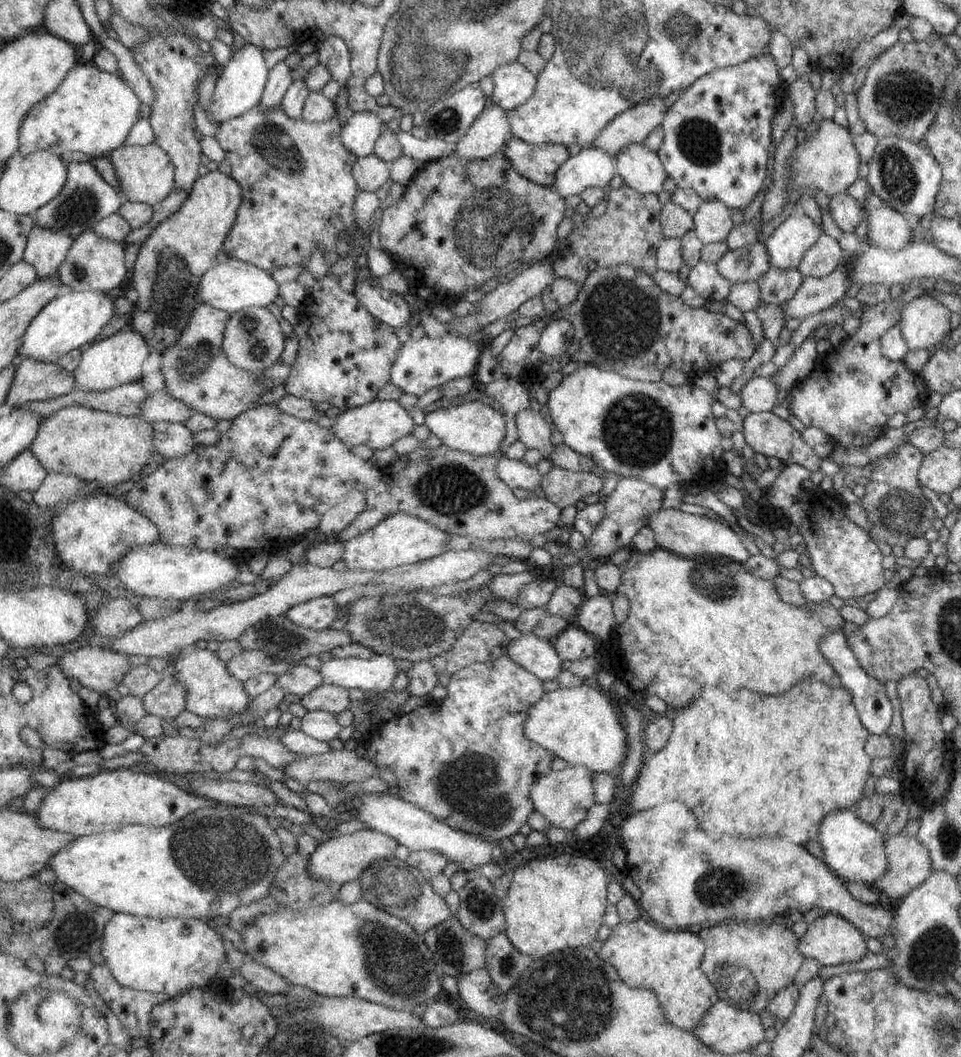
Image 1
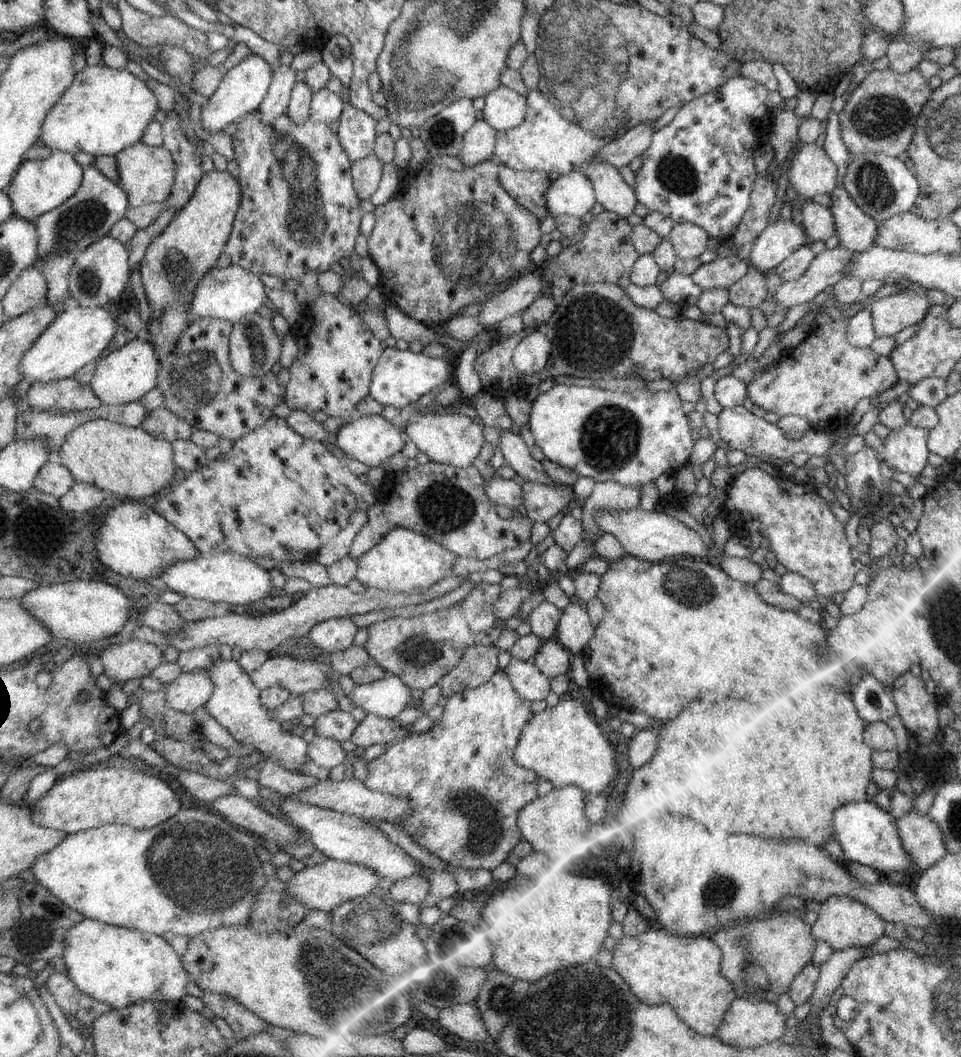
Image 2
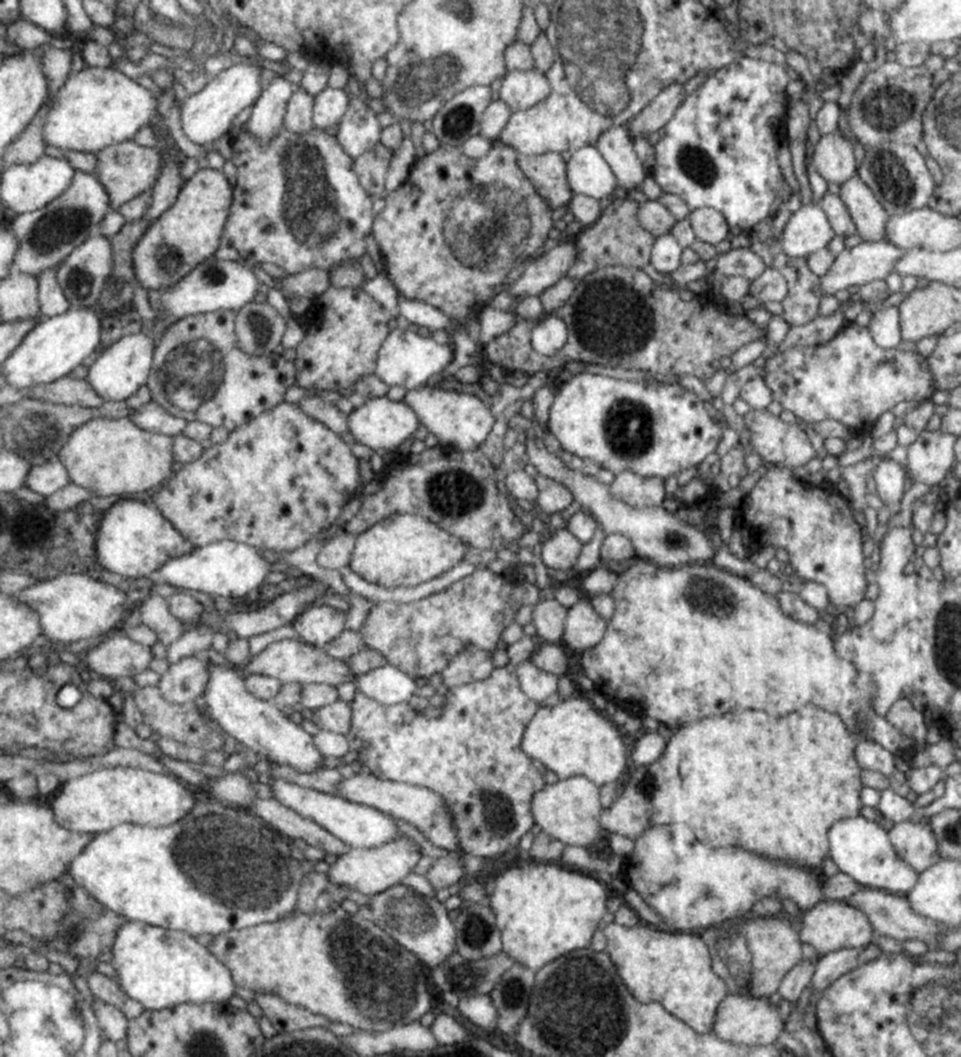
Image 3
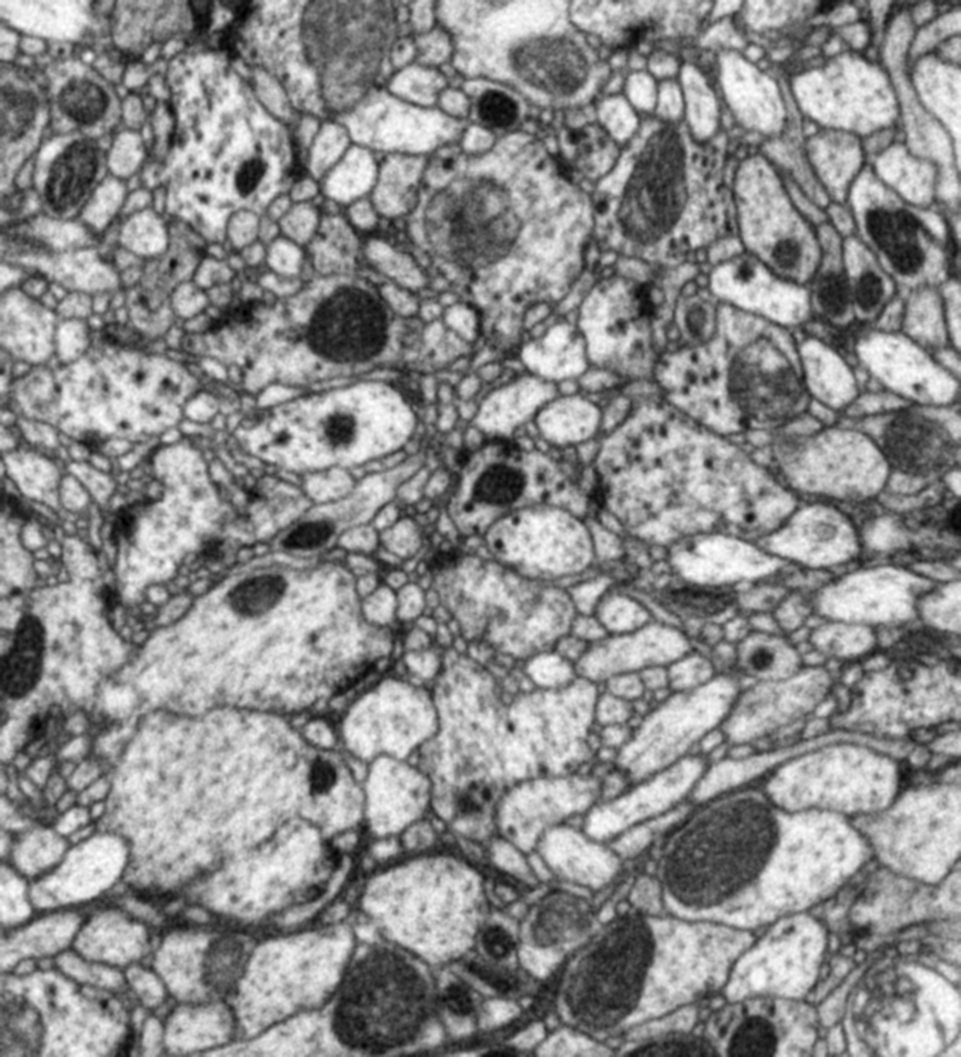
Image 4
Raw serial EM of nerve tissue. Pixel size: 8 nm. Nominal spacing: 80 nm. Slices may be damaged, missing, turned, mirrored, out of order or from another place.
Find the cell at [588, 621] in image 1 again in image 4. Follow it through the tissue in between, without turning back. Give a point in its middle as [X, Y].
[380, 608]

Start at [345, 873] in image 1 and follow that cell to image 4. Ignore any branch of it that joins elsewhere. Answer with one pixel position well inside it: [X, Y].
[567, 853]

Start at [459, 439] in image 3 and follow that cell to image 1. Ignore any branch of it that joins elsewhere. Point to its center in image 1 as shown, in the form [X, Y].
[474, 427]

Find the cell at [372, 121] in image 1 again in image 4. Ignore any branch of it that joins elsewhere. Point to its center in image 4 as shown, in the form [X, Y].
[613, 114]

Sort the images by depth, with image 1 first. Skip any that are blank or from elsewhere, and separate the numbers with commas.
1, 2, 3, 4

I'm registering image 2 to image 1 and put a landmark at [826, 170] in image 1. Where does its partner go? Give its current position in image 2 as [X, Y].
[806, 186]

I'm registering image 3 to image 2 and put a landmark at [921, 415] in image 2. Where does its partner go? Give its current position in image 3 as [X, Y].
[950, 423]

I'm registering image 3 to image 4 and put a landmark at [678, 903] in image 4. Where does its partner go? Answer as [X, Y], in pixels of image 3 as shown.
[289, 904]

